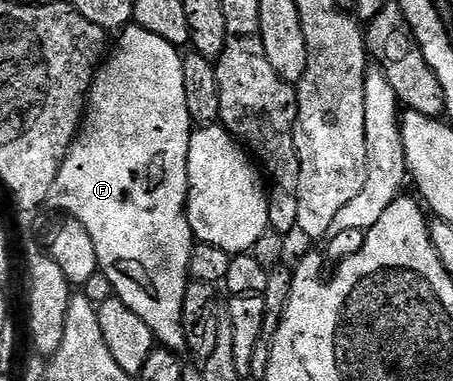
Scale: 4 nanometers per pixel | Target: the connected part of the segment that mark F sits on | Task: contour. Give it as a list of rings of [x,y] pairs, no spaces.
[[[131,24],[118,35],[119,43],[114,43],[109,57],[95,72],[91,81],[91,93],[87,96],[87,108],[83,116],[83,125],[75,135],[75,143],[61,164],[61,172],[57,172],[57,180],[51,189],[50,205],[64,210],[74,221],[85,224],[85,232],[93,240],[93,248],[97,248],[97,260],[101,273],[109,276],[109,284],[113,284],[115,297],[120,298],[149,328],[155,333],[156,343],[169,350],[182,351],[186,347],[183,331],[183,301],[189,281],[189,260],[193,235],[187,219],[187,161],[189,160],[189,140],[193,123],[189,116],[189,104],[185,104],[185,72],[183,71],[183,54],[169,40],[161,40],[161,36],[153,36],[153,32],[145,32],[145,28]]]

